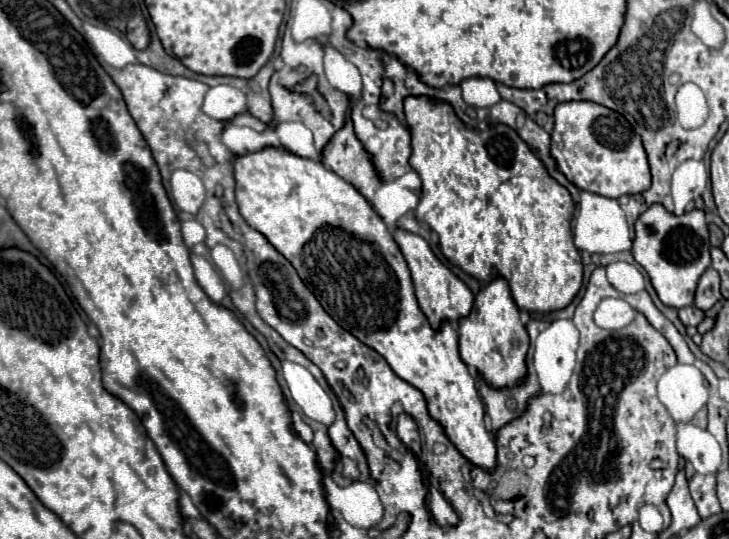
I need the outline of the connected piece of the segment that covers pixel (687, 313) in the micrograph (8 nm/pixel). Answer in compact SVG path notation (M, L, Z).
M684 306L678 310L678 314L680 314L680 320L684 322L684 326L698 326L704 318L704 312L696 306Z

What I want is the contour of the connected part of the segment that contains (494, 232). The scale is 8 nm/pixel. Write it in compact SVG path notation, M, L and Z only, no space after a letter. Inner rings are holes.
M406 96L404 98L404 114L406 114L406 124L412 136L412 154L410 154L410 166L418 172L420 180L422 180L422 196L420 196L420 204L416 208L416 218L420 222L426 222L432 230L438 232L440 236L440 248L442 254L454 262L456 266L460 266L466 274L478 278L480 282L490 282L498 276L502 276L512 292L514 302L518 304L518 308L528 310L528 312L552 312L552 310L560 310L564 306L568 306L572 302L572 298L578 294L580 286L582 286L582 262L580 262L580 252L574 246L572 240L572 216L574 216L574 200L570 196L570 192L558 184L546 170L546 166L542 164L542 160L530 150L530 146L516 134L516 130L512 130L506 124L492 124L486 130L468 130L464 126L464 122L456 116L456 112L452 110L452 106L448 102L442 100L434 100L428 96Z

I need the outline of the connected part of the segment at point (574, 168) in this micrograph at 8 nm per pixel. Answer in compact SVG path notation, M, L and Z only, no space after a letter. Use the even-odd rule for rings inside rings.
M564 102L556 106L550 152L558 168L580 190L620 198L622 194L644 192L650 186L650 168L640 136L618 112L596 102Z

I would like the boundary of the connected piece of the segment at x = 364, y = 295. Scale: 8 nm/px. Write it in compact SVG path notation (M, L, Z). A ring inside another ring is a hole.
M264 148L260 152L236 156L234 172L238 208L244 220L262 232L270 244L292 262L302 282L316 294L324 310L344 330L348 330L366 346L374 348L386 358L390 368L402 380L416 386L424 394L430 416L442 424L446 436L454 442L460 454L484 470L494 470L496 442L494 436L484 428L484 408L476 390L476 380L468 372L468 366L462 362L458 352L456 322L446 320L438 330L430 326L428 318L418 306L408 264L384 220L372 210L370 202L352 184L328 170L320 160L300 158L280 148Z

